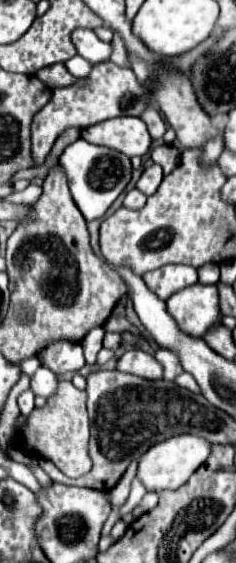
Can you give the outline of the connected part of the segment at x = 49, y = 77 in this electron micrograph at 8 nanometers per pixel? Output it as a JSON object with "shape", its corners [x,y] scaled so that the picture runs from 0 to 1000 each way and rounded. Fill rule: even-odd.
{"shape":[[[275,114],[199,117],[191,124],[165,124],[148,135],[174,139],[174,146],[191,146],[208,156],[284,156],[284,153],[343,149],[343,146],[326,146],[318,135],[292,131],[292,124],[275,121]]]}

